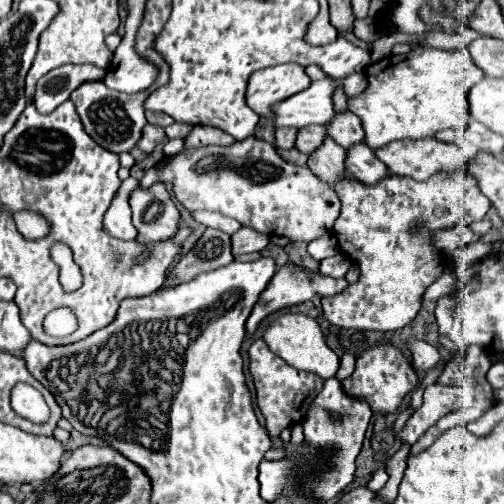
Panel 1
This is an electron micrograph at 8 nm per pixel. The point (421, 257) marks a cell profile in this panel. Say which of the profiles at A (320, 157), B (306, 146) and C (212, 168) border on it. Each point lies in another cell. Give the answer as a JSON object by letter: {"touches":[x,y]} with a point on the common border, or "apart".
{"A":{"touches":[338,179]},"B":"apart","C":{"touches":[340,205]}}

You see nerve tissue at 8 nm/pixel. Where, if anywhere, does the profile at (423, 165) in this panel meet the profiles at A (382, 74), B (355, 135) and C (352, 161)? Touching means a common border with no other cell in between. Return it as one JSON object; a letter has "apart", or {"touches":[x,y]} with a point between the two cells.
{"A":{"touches":[404,139]},"B":"apart","C":{"touches":[381,161]}}

